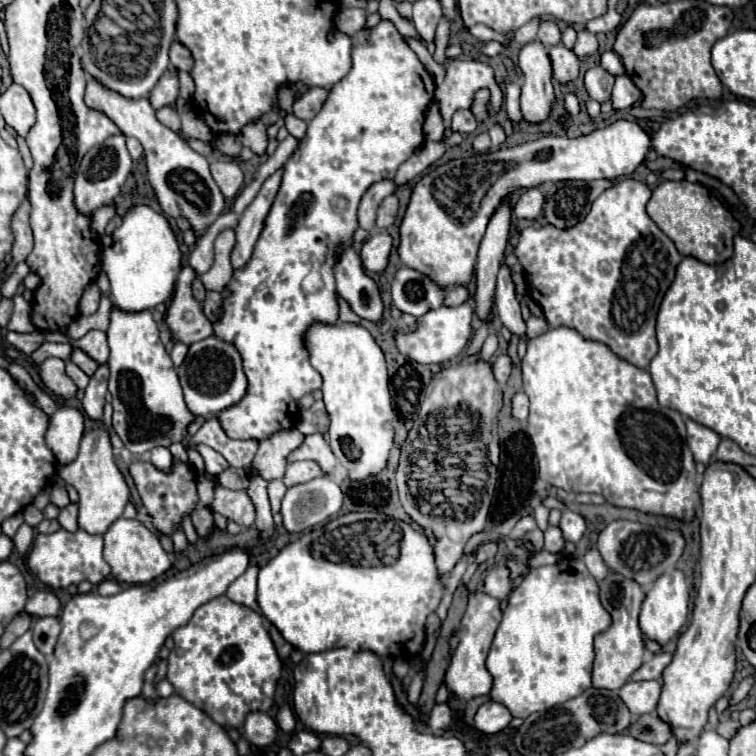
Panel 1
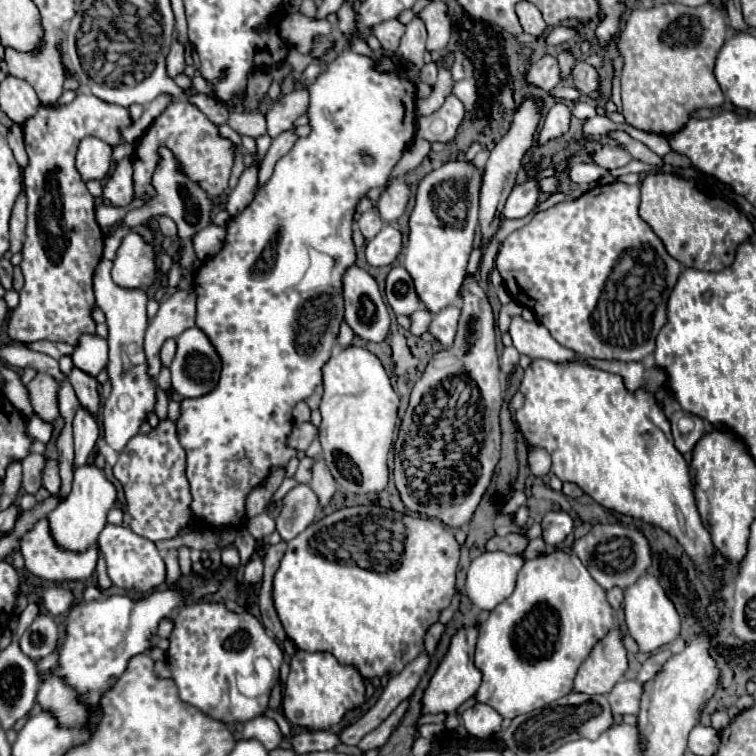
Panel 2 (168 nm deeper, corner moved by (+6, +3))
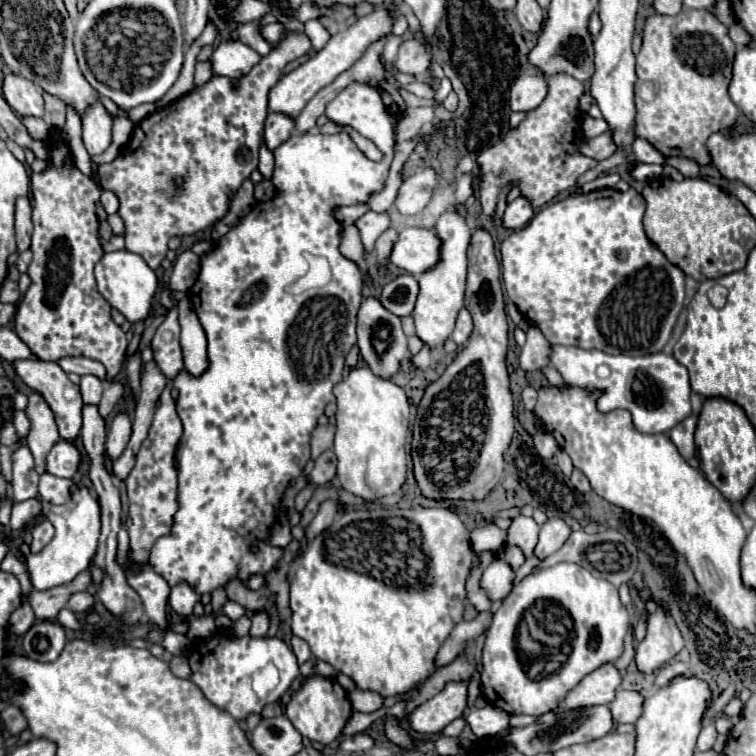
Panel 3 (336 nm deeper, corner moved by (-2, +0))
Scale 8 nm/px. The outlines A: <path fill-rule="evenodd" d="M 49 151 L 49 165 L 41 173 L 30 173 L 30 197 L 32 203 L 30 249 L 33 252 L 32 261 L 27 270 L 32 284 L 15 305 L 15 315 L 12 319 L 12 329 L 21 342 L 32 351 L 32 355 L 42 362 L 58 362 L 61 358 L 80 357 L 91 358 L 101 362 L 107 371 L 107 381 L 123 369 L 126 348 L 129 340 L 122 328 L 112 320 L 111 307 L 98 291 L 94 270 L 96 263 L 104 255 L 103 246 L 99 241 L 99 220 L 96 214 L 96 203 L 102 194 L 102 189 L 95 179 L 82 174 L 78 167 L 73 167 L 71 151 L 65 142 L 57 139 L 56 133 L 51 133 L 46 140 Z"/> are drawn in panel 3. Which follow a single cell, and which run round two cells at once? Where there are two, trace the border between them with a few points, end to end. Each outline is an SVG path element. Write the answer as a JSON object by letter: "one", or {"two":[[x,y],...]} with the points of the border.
{"A":"one"}

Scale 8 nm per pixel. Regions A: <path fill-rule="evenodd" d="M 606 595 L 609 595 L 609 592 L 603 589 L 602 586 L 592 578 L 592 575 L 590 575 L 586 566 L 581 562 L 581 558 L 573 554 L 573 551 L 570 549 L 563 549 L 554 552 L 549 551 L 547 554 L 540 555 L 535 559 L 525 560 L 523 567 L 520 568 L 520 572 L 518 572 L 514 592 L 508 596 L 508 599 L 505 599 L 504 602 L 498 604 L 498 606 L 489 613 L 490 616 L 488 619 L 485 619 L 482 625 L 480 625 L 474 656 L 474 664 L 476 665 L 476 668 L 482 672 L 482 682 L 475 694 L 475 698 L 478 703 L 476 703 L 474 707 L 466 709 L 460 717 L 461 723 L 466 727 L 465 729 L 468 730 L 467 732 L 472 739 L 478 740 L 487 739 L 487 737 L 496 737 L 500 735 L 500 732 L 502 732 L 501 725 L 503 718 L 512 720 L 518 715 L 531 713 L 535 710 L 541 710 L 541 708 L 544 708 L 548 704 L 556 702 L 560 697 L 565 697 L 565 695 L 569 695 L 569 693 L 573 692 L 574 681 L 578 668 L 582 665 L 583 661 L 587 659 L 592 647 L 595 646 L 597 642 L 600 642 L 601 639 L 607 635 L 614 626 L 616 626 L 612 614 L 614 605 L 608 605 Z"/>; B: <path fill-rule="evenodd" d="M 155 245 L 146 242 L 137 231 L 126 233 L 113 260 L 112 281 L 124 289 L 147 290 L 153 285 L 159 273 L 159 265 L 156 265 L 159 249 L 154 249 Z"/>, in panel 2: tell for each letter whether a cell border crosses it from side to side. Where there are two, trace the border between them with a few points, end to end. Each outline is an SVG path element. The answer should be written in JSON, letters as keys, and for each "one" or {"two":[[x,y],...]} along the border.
{"A":{"two":[[478,703],[484,702],[489,704],[503,717]]},"B":"one"}

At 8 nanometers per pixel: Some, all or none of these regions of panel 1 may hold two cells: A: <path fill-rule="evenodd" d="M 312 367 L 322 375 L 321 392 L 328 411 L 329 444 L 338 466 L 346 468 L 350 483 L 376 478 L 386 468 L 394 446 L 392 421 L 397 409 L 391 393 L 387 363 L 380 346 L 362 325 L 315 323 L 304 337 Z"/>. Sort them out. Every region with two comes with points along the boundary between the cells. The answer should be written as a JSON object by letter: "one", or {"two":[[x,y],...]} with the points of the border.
{"A":"one"}

